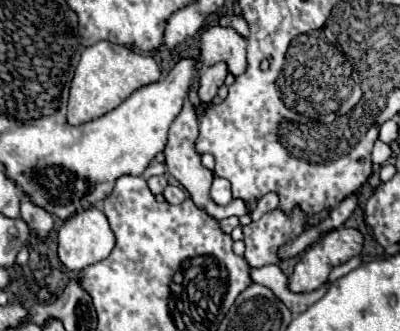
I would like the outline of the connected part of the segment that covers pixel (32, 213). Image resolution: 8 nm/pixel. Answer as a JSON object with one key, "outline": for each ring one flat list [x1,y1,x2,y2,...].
{"outline":[[29,195,21,197,21,217,33,231,37,231,39,237,47,237,53,229,53,215,43,207,37,207]]}

